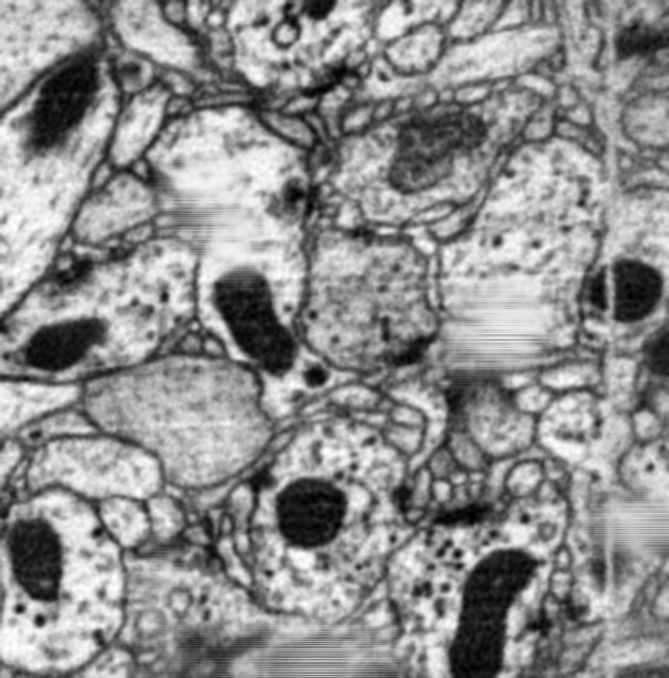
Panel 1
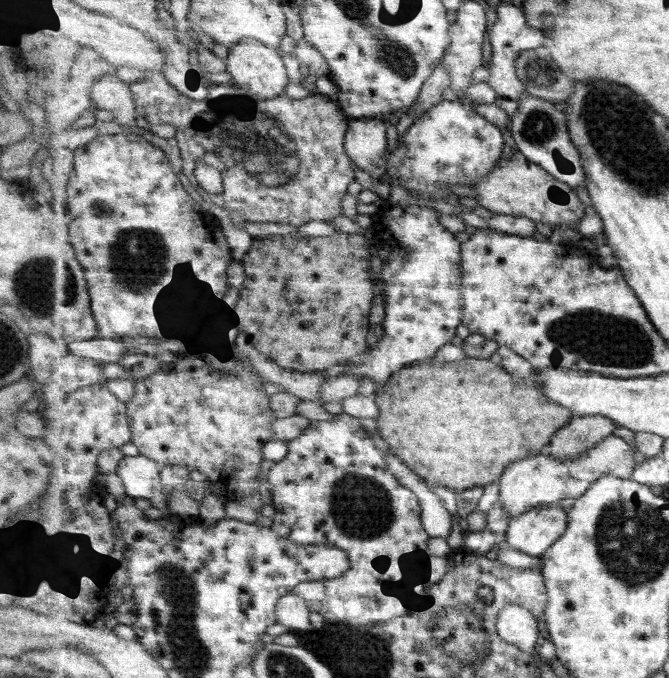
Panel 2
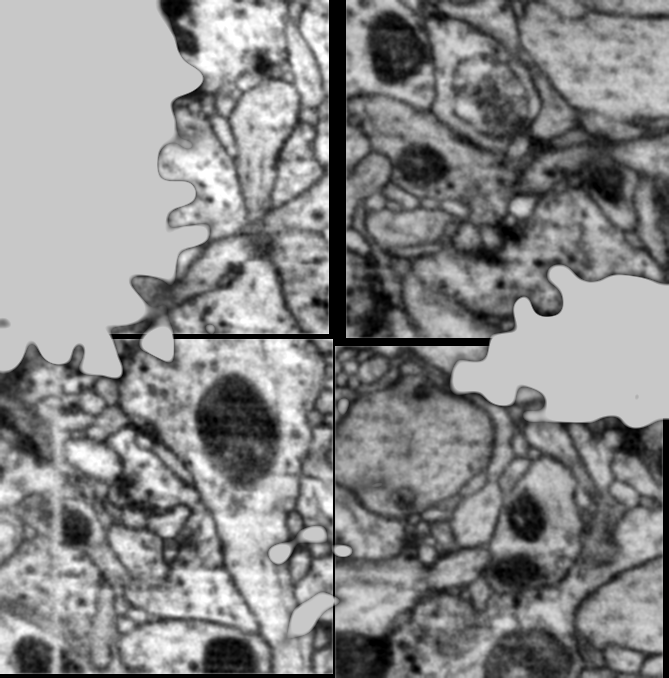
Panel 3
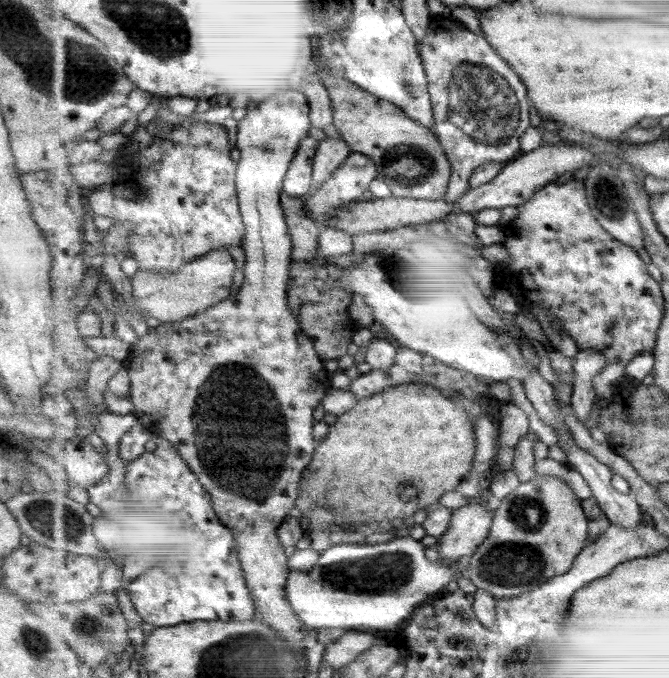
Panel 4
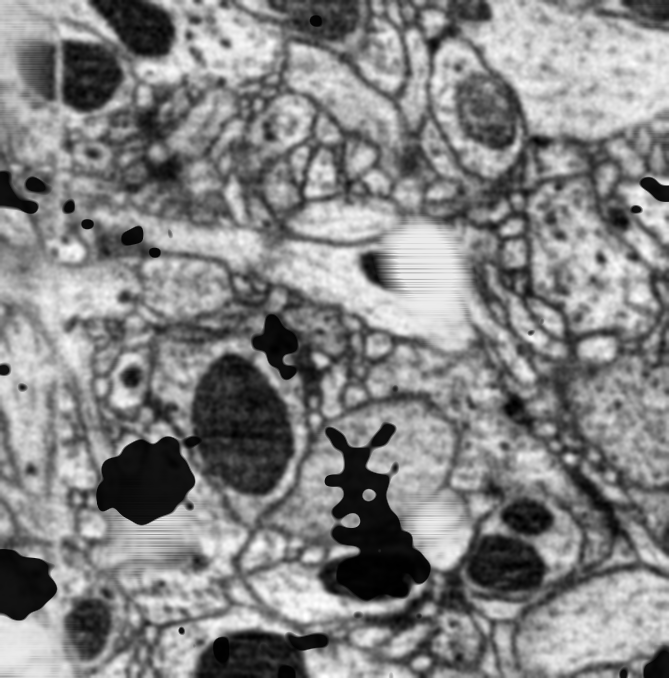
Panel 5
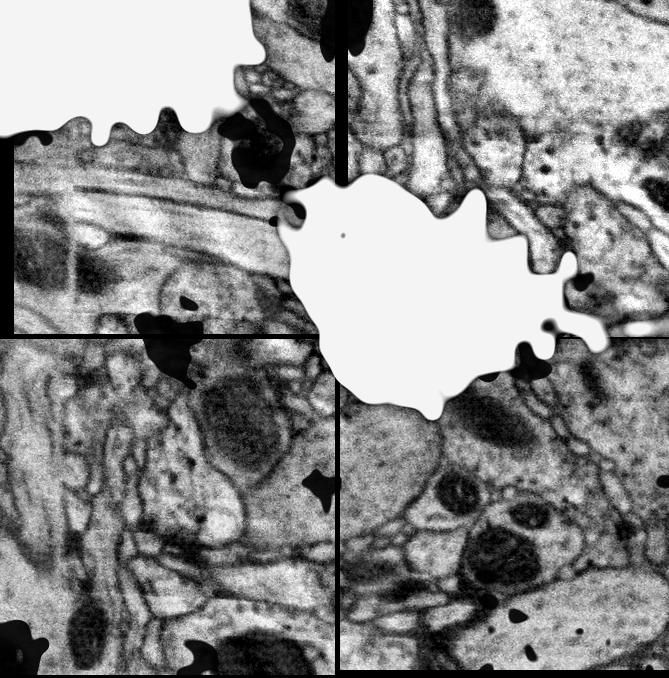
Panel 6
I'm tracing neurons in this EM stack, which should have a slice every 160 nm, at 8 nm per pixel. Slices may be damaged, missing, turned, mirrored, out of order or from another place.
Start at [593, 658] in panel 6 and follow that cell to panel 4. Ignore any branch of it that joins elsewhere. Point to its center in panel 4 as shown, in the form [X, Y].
[668, 601]

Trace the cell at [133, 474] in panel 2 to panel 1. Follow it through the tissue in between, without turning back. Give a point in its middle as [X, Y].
[522, 480]

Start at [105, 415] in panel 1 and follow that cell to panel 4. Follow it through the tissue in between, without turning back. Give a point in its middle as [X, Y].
[397, 453]

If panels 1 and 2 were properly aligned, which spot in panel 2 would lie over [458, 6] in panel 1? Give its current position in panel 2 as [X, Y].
[210, 6]

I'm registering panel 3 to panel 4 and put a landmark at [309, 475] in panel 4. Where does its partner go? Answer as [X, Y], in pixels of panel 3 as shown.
[307, 470]

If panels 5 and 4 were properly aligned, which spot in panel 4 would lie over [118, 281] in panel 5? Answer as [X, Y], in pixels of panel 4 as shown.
[118, 281]

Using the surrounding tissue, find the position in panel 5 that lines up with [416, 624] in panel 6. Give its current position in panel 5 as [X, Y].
[411, 632]

